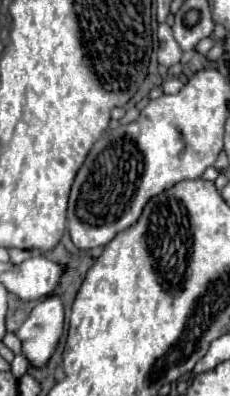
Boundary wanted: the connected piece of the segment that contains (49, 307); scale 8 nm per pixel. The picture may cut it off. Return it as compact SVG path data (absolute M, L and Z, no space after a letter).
M48 295L40 301L16 331L22 341L22 353L34 367L42 367L48 363L54 353L58 339L64 331L64 305L60 297Z

